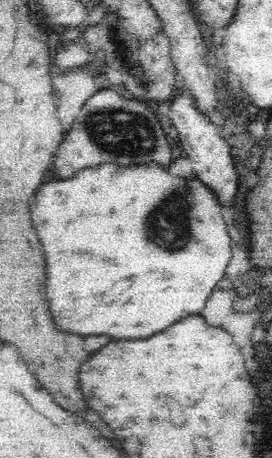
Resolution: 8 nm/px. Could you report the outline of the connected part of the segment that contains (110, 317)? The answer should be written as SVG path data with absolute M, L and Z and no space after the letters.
M146 162L146 164L100 164L98 168L82 168L74 172L68 180L60 179L49 181L38 187L29 206L33 228L37 237L42 242L42 248L46 252L46 294L49 309L53 316L54 324L66 332L80 334L80 336L100 336L108 334L116 340L136 340L152 336L154 332L160 332L168 328L170 324L190 316L199 314L204 310L210 293L216 289L229 265L232 256L231 236L229 226L225 221L223 207L218 202L213 190L210 190L197 176L184 178L168 172L161 164Z

